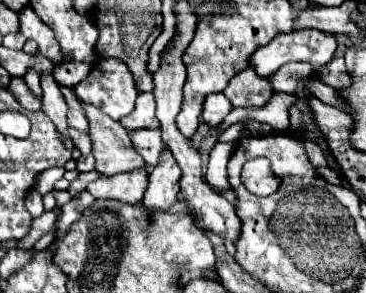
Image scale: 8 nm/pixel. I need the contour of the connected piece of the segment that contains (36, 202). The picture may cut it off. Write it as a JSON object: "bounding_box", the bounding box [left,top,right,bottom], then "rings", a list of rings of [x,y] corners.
{"bounding_box":[26,189,44,217],"rings":[[[32,189],[32,191],[28,193],[26,205],[28,205],[30,213],[34,213],[34,217],[40,217],[40,215],[44,213],[44,205],[42,205],[42,195],[40,195],[40,193],[36,191],[36,189]]]}

